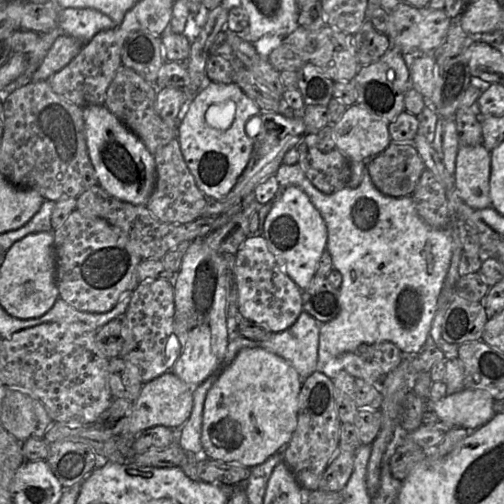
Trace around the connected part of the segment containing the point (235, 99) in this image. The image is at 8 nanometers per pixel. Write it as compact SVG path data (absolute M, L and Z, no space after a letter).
M207 82L188 104L183 119L177 125L177 139L197 187L208 200L222 201L244 172L255 142L246 133L246 124L258 115L261 115L261 109L234 82Z

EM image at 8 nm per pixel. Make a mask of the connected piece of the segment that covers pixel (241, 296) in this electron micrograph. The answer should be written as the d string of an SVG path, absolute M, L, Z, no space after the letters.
M249 235L236 253L234 278L239 316L266 326L273 333L291 327L301 312L302 289L284 272L263 235Z

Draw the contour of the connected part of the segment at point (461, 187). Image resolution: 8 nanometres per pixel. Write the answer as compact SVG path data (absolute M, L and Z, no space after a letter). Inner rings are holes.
M483 143L459 147L455 161L455 186L460 198L473 209L491 207L490 172L490 152Z

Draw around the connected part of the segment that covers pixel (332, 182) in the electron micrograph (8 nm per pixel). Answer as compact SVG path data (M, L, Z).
M306 132L297 146L299 153L298 164L309 179L309 181L321 192L333 194L348 187L351 176L350 160L338 149L330 152L322 152L318 148L318 136Z

